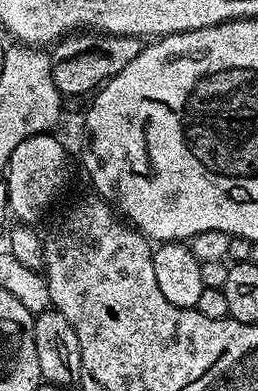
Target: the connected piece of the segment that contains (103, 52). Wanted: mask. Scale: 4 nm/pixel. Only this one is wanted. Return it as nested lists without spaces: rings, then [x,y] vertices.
[[[104,33],[66,35],[65,38],[58,39],[56,43],[52,44],[49,55],[51,77],[54,78],[54,83],[62,96],[88,96],[104,87],[105,82],[111,77],[115,77],[123,69],[127,69],[127,65],[131,65],[131,61],[135,61],[135,57],[141,52],[142,46],[142,40],[136,35],[106,35]]]

